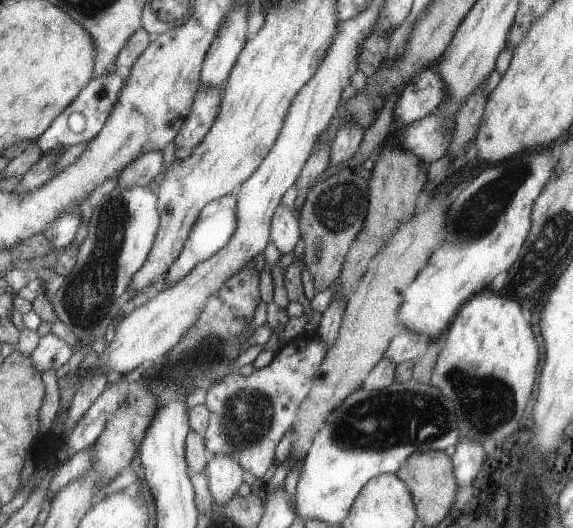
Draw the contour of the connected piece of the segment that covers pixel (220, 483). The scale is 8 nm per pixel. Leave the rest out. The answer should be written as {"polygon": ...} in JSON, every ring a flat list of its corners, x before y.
{"polygon":[[228,454,209,457,208,466,203,473,208,479,209,491,214,504,230,503,235,498,234,492,242,484,240,463]]}

